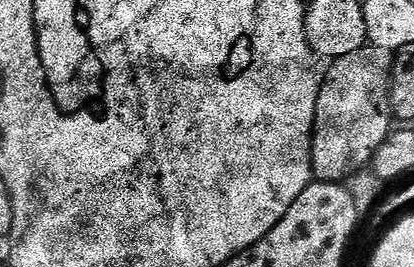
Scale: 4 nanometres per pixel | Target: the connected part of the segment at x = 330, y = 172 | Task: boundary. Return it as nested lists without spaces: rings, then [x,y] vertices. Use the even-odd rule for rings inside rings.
[[[362,46],[354,53],[333,60],[322,80],[320,97],[316,101],[314,118],[314,144],[312,145],[312,169],[314,179],[320,183],[342,183],[361,167],[371,166],[380,145],[392,133],[392,112],[390,109],[390,80],[395,56],[389,47]]]

